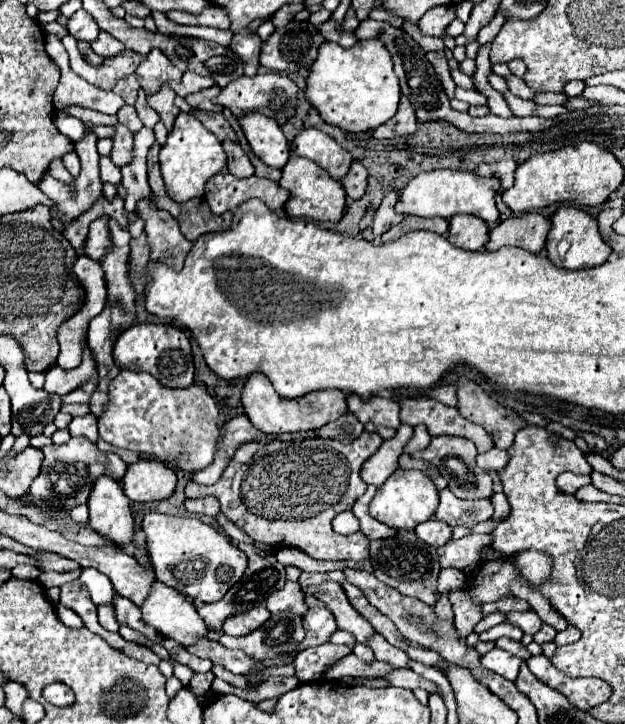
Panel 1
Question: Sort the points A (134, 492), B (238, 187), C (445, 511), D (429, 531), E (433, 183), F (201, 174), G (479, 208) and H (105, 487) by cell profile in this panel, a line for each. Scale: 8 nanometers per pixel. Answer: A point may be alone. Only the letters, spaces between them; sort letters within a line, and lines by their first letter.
A
B
C
D
E G
F
H

